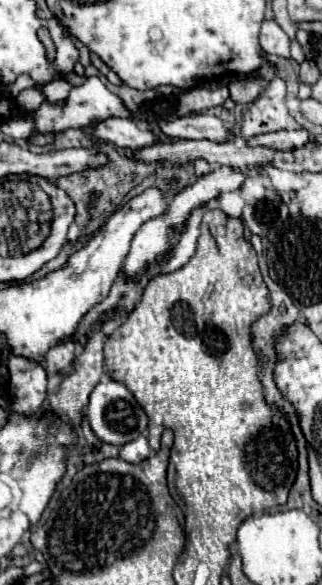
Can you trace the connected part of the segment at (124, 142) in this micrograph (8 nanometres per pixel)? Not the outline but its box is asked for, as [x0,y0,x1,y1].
[92,118,162,150]

